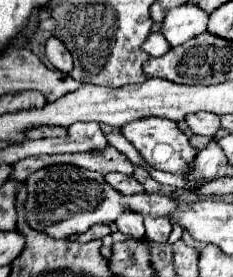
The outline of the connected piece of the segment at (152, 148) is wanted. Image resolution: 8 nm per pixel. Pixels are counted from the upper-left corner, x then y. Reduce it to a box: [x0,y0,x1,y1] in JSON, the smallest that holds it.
[121,118,195,174]

